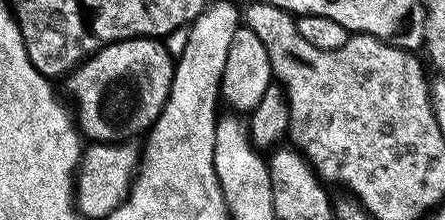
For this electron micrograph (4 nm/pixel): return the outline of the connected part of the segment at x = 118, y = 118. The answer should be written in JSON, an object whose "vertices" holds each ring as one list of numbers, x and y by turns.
{"vertices":[[157,38,120,40,81,61,68,73,67,81,82,137,99,144,116,144,132,141,140,132,148,133,169,97,174,63,166,45]]}

